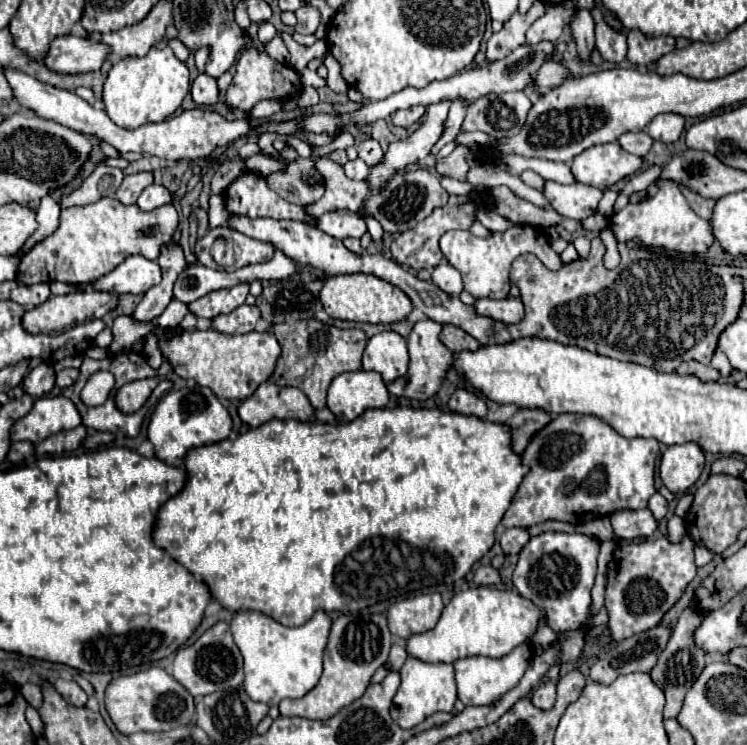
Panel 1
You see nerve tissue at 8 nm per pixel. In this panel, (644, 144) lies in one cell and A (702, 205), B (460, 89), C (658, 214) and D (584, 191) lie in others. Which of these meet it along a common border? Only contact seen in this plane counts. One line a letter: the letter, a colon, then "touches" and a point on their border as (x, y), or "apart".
A: apart
B: apart
C: apart
D: apart

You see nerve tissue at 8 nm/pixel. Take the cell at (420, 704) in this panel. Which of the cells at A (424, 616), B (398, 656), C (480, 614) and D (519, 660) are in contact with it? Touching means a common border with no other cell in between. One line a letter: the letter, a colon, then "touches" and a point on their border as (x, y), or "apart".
A: apart
B: touches (403, 664)
C: touches (429, 662)
D: touches (455, 680)

